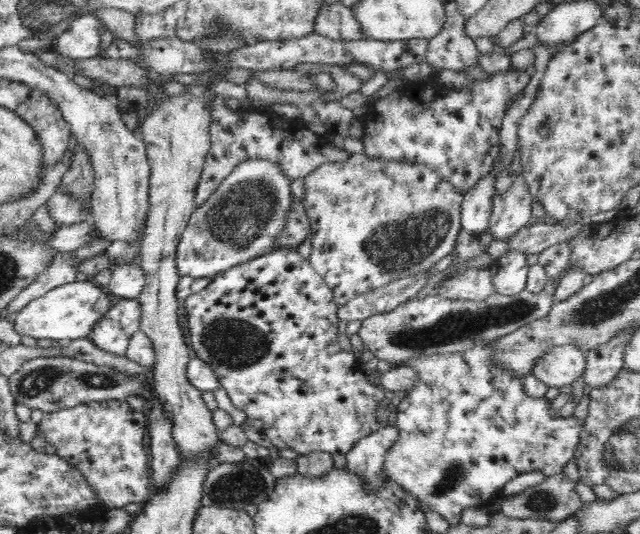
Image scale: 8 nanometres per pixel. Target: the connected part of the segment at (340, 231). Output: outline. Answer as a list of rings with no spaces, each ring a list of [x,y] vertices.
[[[365,154],[350,155],[344,162],[325,162],[303,178],[302,204],[311,222],[311,266],[331,289],[337,305],[429,269],[455,251],[464,194],[424,165],[370,160]]]

